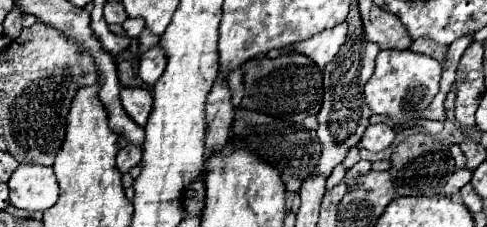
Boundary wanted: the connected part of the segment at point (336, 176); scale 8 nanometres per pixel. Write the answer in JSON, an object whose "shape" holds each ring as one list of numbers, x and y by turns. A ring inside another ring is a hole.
{"shape":[[338,164,327,179,326,192,331,191,336,185,343,181,346,172,347,169,342,164]]}

